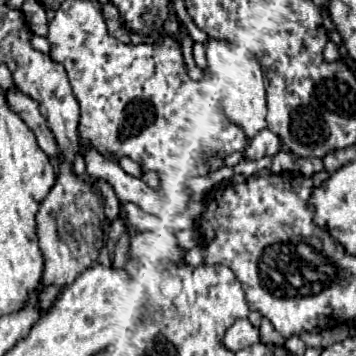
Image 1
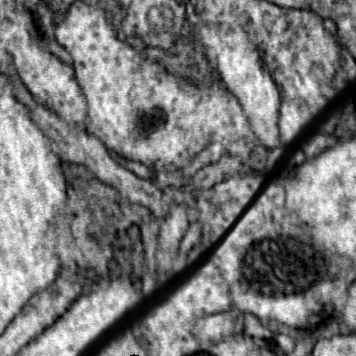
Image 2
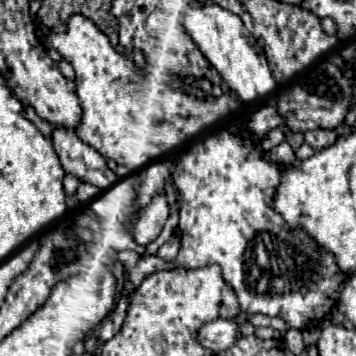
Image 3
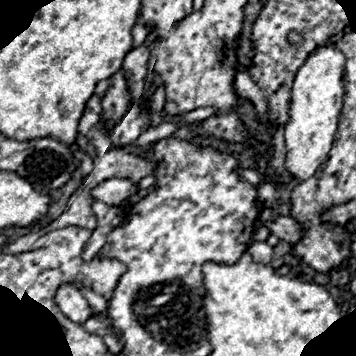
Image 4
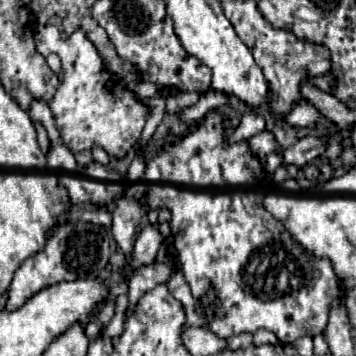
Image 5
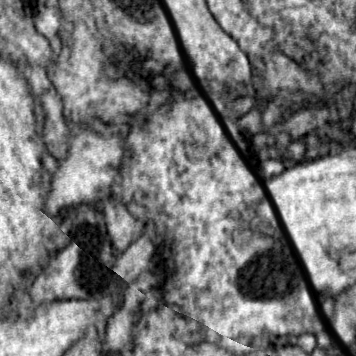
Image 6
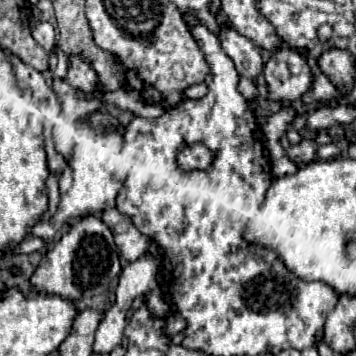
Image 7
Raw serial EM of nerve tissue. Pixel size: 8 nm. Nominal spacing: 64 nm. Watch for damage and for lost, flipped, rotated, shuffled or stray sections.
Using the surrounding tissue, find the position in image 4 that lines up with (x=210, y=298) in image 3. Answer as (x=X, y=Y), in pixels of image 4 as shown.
(x=104, y=281)

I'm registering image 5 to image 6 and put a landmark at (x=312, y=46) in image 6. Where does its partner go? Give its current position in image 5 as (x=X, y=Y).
(x=325, y=65)

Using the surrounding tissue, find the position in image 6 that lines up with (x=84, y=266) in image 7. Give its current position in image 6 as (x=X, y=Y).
(x=93, y=268)

